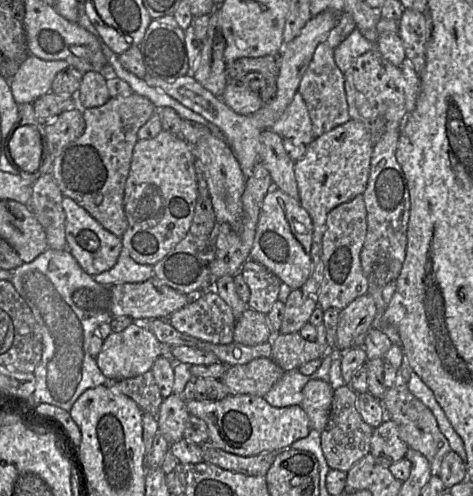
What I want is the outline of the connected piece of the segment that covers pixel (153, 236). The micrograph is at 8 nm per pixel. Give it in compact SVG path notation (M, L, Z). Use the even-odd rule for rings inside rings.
M163 130L154 138L136 142L123 200L128 227L122 235L121 241L123 248L129 252L131 258L138 264L155 265L189 233L198 199L195 161L196 157L192 145L182 137Z

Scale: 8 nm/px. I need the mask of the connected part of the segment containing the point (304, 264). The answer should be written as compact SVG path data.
M273 187L263 200L249 259L264 265L292 289L299 289L312 272L313 231L312 218L299 200Z

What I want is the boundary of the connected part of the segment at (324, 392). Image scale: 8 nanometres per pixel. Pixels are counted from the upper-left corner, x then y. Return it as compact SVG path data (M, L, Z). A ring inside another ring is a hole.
M310 380L303 389L302 408L311 421L311 428L322 432L328 422L334 389L329 382Z

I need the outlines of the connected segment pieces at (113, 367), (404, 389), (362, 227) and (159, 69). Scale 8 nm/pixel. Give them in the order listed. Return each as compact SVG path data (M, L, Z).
M130 324L119 333L111 333L102 345L96 362L101 372L108 380L121 380L141 375L151 370L154 361L167 354L165 346L146 327Z
M399 381L387 389L382 400L379 401L386 411L386 417L397 424L400 438L409 448L420 452L427 458L431 476L439 475L442 461L451 451L451 447L447 438L440 431L432 411L410 392L407 384Z
M358 195L332 209L326 219L322 241L323 280L316 299L318 307L344 309L369 291L369 278L361 266L360 254L367 233L367 213L364 198Z
M173 15L152 19L138 47L147 76L175 80L189 71L184 30Z

